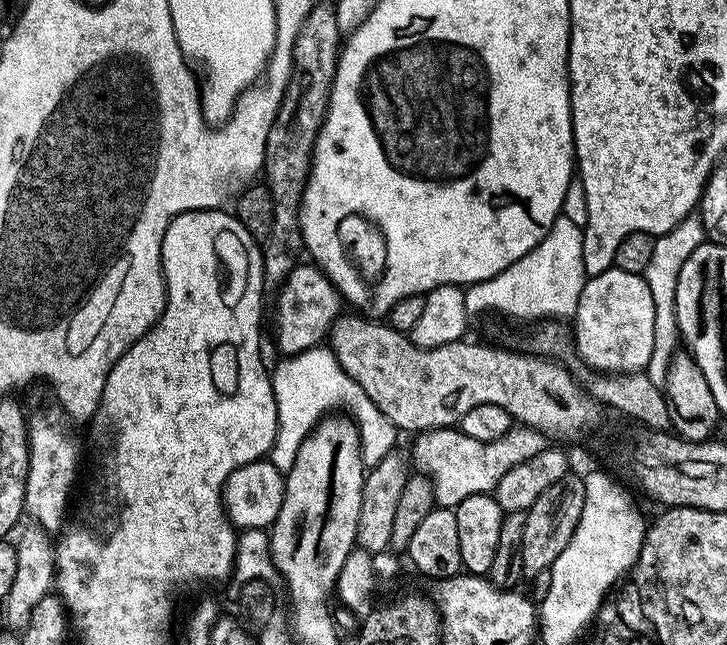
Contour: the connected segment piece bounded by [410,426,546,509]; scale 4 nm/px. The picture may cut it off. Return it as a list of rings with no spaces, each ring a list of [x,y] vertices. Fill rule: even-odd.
[[[456,426],[422,432],[413,440],[416,441],[410,451],[411,467],[430,478],[437,505],[450,509],[455,509],[456,505],[474,494],[491,493],[498,486],[502,474],[534,458],[534,454],[544,451],[546,447],[546,437],[525,426],[512,427],[494,442],[478,442],[478,438],[470,438]]]

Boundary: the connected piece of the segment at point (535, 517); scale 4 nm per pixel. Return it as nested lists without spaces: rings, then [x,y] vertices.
[[[569,474],[558,478],[550,490],[542,490],[542,494],[526,512],[526,527],[522,534],[522,566],[524,576],[535,578],[546,570],[551,570],[558,554],[570,546],[570,538],[574,538],[574,530],[578,526],[578,518],[582,518],[582,506],[586,506],[586,486],[584,476]]]

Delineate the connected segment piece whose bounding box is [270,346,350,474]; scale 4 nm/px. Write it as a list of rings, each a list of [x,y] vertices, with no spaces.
[[[317,346],[293,356],[284,356],[281,364],[271,369],[272,389],[276,399],[276,437],[270,459],[283,474],[294,466],[302,442],[325,416],[335,413],[339,404],[348,400],[350,381],[346,370],[327,346]]]

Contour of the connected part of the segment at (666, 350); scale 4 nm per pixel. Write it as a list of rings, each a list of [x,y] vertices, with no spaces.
[[[693,214],[682,218],[682,222],[674,226],[674,230],[656,237],[654,255],[650,257],[650,262],[642,274],[646,286],[650,286],[650,294],[654,297],[654,350],[650,354],[646,375],[650,378],[650,382],[654,382],[654,386],[659,389],[664,387],[668,367],[681,341],[676,321],[678,274],[682,274],[682,266],[686,266],[686,258],[690,258],[690,254],[694,254],[694,250],[698,250],[698,246],[702,246],[705,242],[704,224],[699,215]]]

